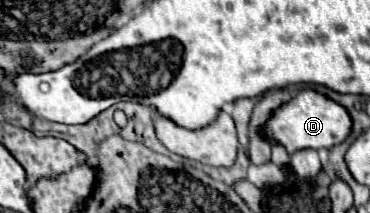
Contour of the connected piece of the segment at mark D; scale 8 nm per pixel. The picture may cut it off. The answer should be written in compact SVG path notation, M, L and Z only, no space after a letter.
M307 88L307 90L301 90L287 104L283 104L279 110L275 110L275 114L265 126L265 136L275 138L289 150L289 154L293 154L303 148L313 148L313 150L333 148L351 134L351 128L353 128L353 120L345 110L345 106L333 102L321 92Z

